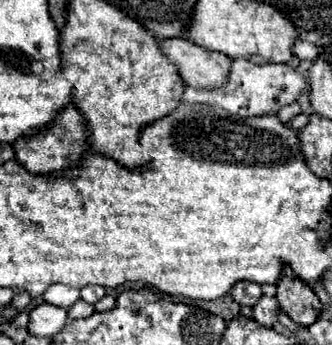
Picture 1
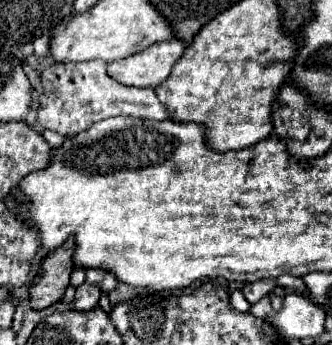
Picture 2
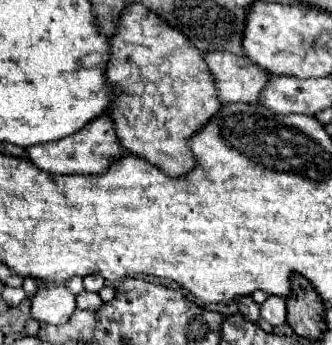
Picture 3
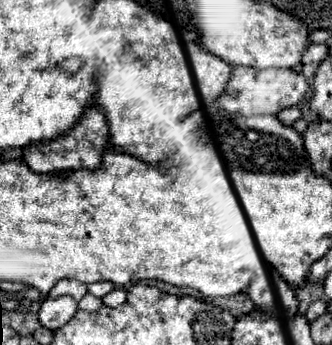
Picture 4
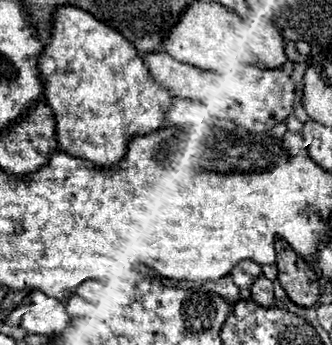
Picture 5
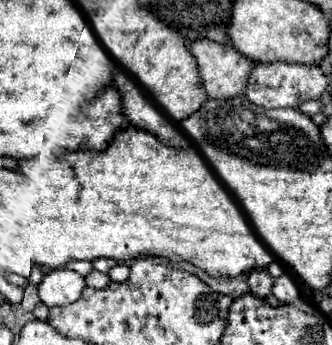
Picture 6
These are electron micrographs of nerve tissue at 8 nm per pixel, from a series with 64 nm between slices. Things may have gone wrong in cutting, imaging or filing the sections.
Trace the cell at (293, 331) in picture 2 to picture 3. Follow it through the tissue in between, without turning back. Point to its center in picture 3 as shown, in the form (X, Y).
(53, 306)

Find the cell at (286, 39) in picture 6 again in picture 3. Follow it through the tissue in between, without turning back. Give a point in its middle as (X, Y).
(292, 40)

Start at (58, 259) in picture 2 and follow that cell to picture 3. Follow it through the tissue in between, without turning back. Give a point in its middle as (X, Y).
(306, 316)

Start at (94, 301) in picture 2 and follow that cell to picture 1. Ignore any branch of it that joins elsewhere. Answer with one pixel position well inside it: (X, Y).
(265, 312)

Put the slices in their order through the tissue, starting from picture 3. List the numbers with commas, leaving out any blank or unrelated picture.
3, 6, 4, 1, 5, 2

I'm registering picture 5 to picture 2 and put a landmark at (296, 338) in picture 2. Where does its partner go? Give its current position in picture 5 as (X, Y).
(42, 338)

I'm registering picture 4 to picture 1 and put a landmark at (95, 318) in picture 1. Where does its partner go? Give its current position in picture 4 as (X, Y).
(98, 315)

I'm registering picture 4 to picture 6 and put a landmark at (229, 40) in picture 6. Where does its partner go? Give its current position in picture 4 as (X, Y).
(216, 48)

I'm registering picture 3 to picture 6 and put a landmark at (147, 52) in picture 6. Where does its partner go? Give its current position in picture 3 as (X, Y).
(153, 59)

